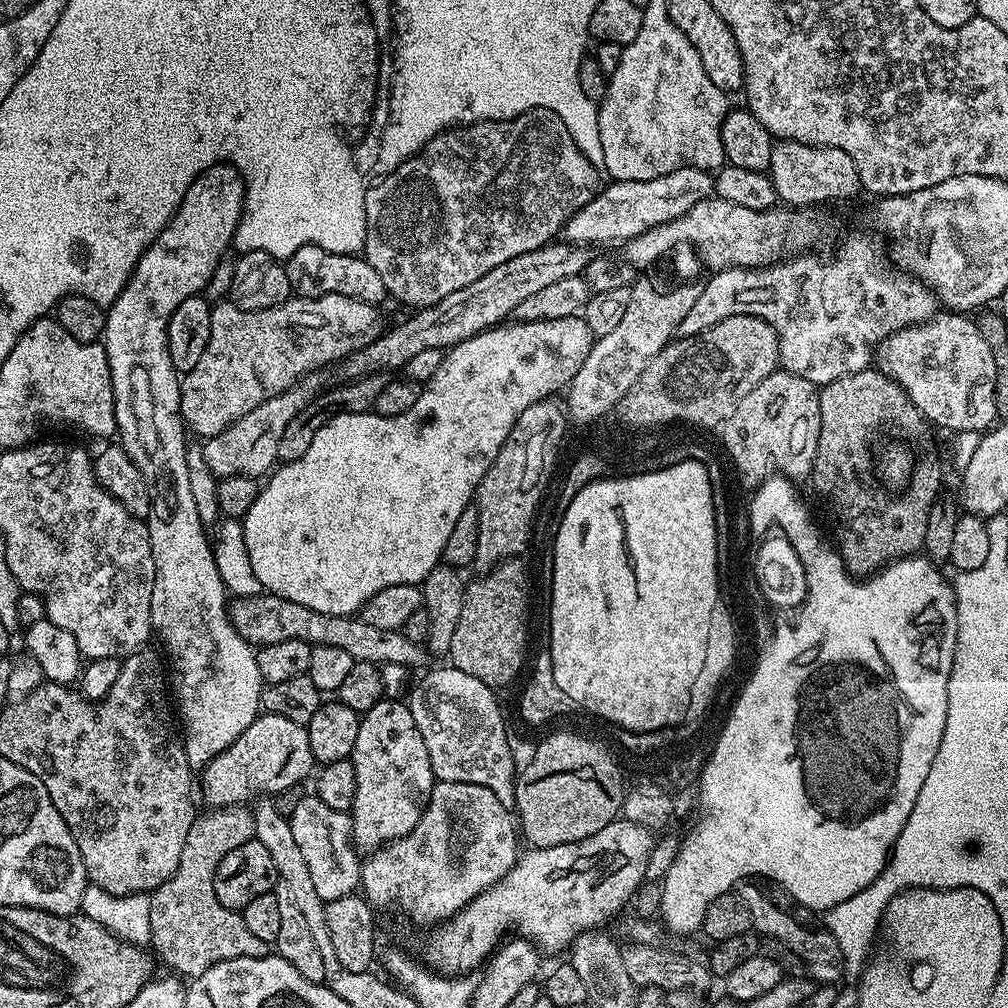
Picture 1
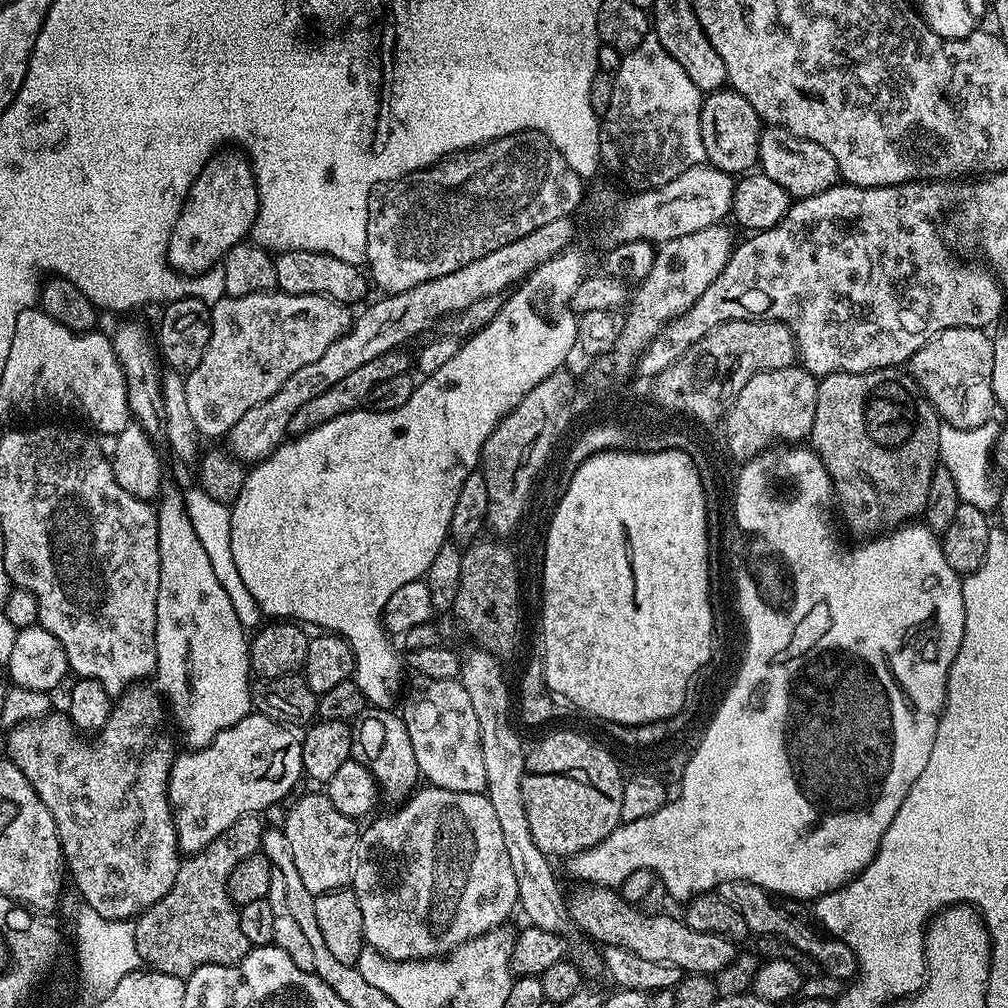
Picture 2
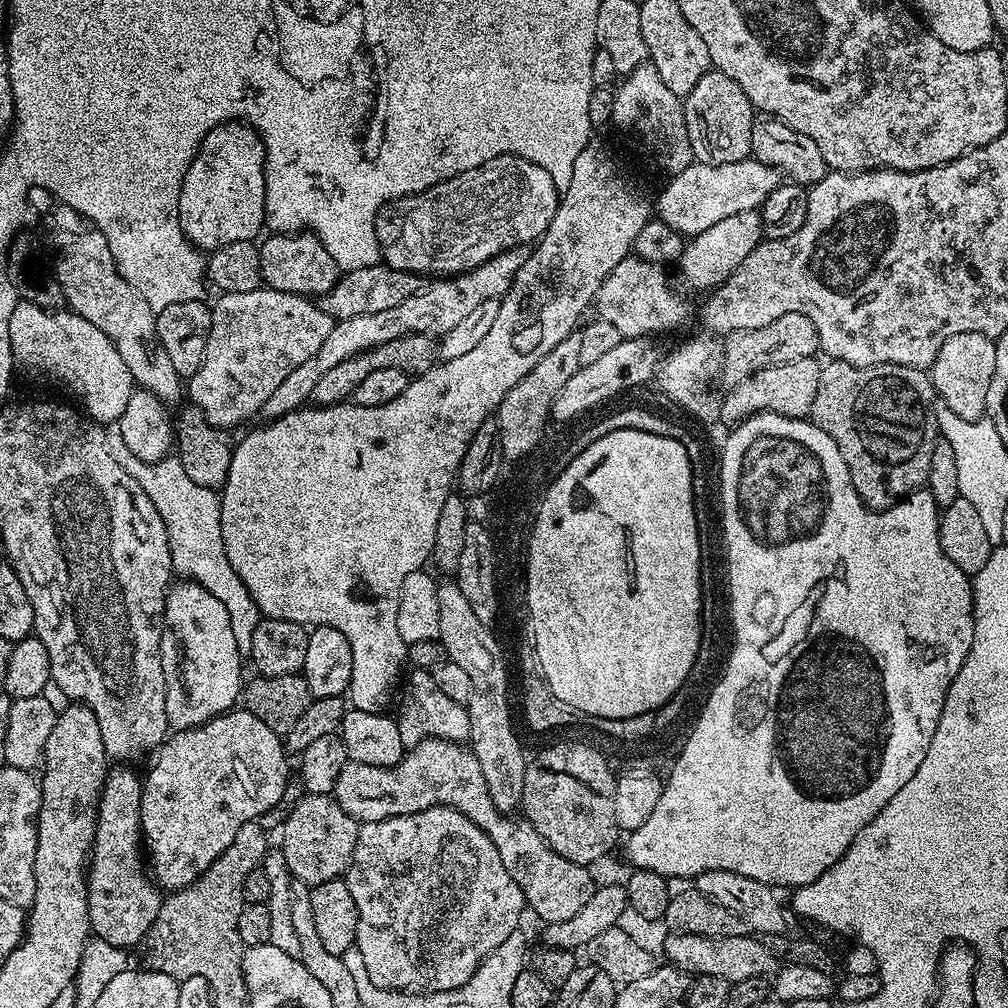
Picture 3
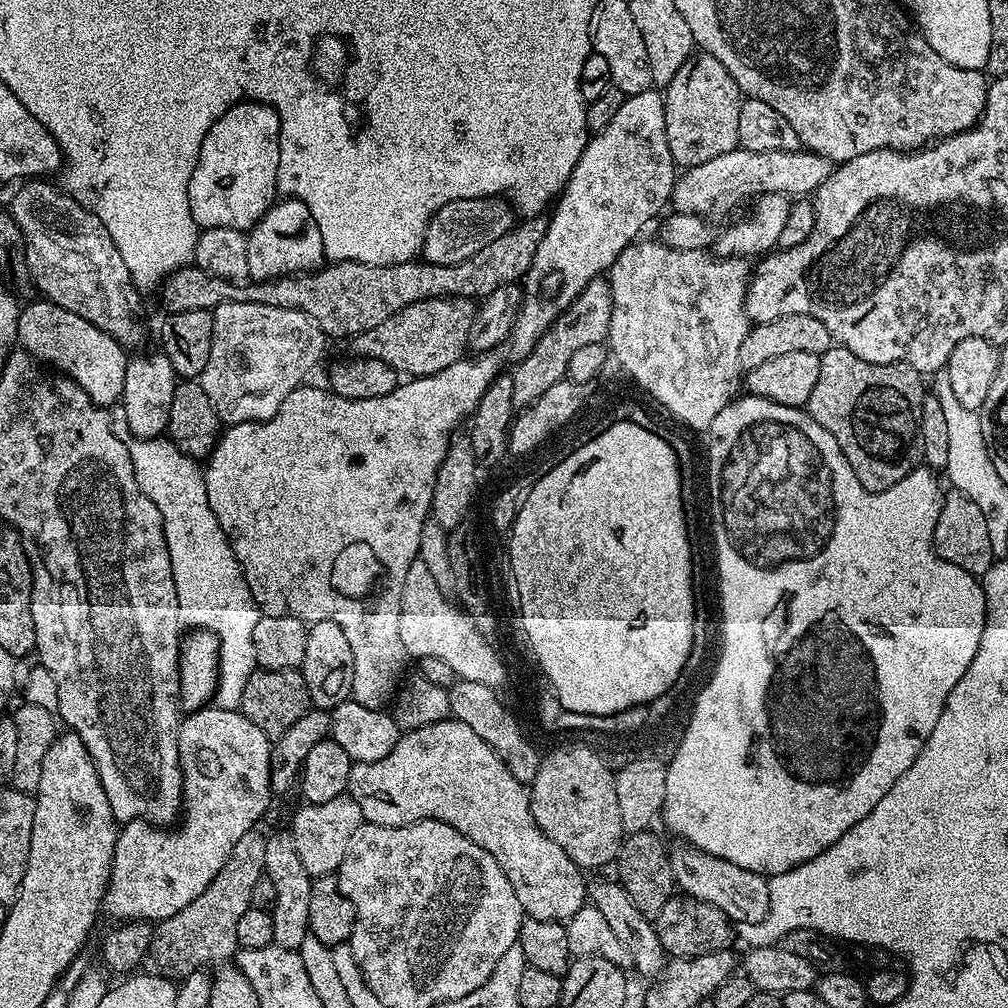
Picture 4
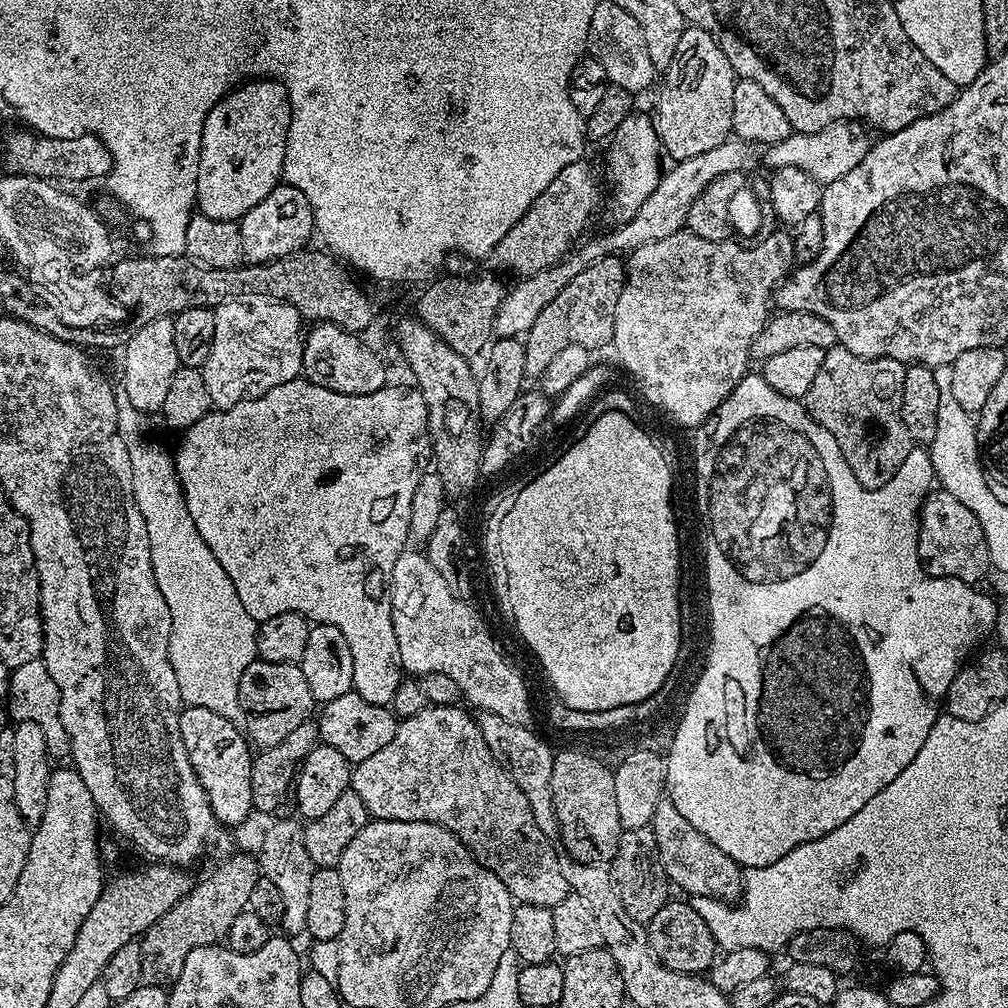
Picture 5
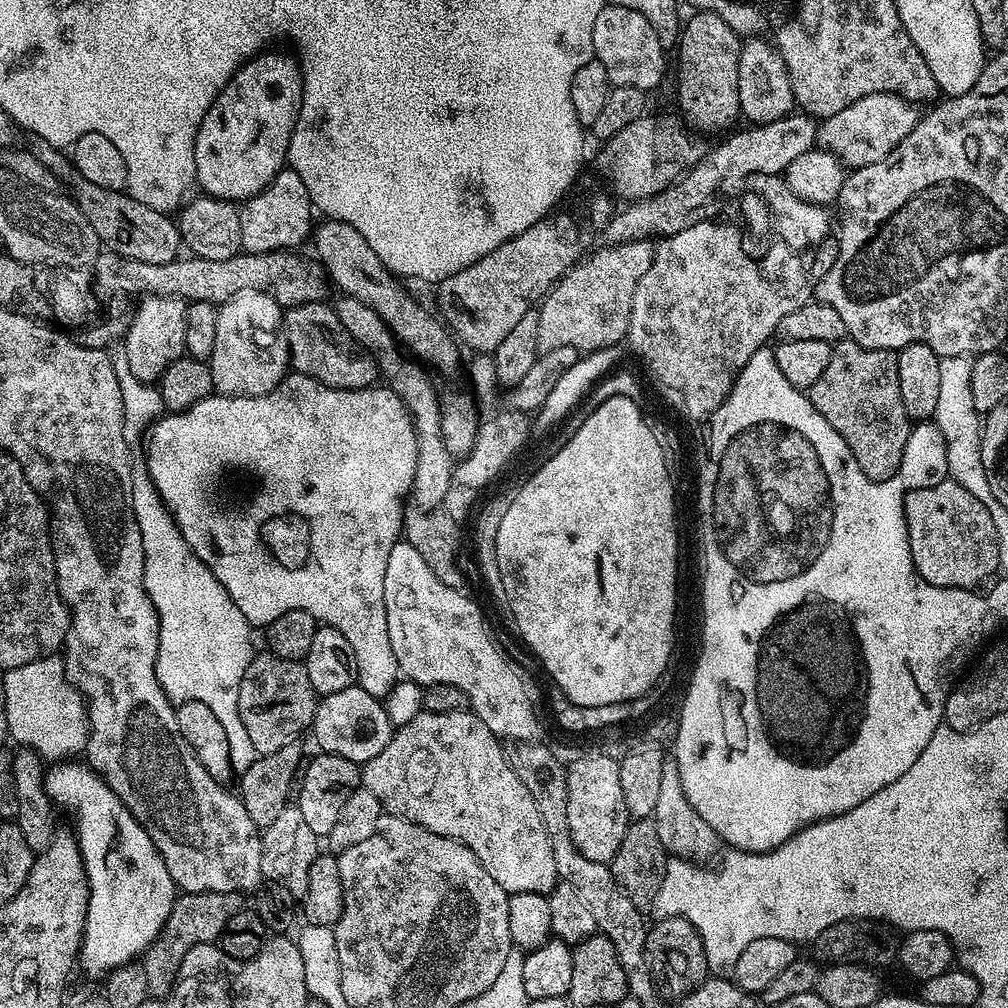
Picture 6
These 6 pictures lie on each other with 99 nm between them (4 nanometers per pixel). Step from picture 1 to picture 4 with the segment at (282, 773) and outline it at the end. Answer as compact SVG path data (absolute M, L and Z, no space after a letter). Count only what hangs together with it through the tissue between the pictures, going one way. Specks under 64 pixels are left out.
M205 706L196 709L194 712L187 713L181 719L180 729L178 730L178 758L180 759L180 769L184 779L182 819L175 830L150 824L146 820L130 820L117 831L114 858L112 859L112 873L108 879L108 888L104 892L104 903L102 905L102 912L105 917L108 915L112 922L127 922L129 920L159 922L166 918L174 918L174 914L178 914L178 910L190 906L190 902L194 902L194 898L198 898L198 894L202 894L202 890L206 890L206 886L210 886L210 882L214 882L214 878L218 878L218 870L222 870L226 858L230 858L230 850L234 850L234 846L242 839L242 834L253 831L257 827L256 823L263 818L268 803L274 799L274 793L270 786L270 754L272 753L272 746L273 741L268 735L262 730L258 730L258 726L254 726L254 722L250 722L250 718L246 718L243 712L235 708Z

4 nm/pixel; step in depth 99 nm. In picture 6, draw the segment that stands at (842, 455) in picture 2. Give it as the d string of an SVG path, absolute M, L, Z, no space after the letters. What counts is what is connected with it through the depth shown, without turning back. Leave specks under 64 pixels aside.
M850 338L837 340L830 366L826 366L822 378L807 389L806 395L814 410L846 438L846 446L850 446L850 454L854 454L866 478L889 480L895 474L910 431L906 406L902 406L902 390L898 390L895 351L861 348Z

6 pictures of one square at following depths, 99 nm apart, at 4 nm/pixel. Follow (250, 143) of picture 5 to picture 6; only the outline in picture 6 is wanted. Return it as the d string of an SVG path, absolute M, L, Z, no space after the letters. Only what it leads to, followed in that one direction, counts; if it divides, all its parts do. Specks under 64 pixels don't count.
M272 51L243 61L202 118L194 146L196 184L219 200L248 200L280 173L288 159L292 131L300 117L304 79L295 55Z

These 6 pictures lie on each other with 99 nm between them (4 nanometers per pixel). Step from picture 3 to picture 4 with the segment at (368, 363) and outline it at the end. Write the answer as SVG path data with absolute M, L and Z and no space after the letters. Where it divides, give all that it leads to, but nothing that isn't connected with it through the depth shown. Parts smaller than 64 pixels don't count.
M439 296L414 302L398 310L398 314L390 314L386 322L351 337L351 355L361 360L386 362L386 366L408 378L438 374L438 370L446 370L446 366L465 359L477 307L477 301L466 296Z

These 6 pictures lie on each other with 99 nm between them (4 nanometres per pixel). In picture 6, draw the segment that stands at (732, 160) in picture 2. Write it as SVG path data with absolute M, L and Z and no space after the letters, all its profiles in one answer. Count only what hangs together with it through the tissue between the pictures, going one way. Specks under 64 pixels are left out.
M702 12L691 13L693 16L683 21L682 31L678 37L680 48L680 65L676 68L676 100L680 103L679 115L689 125L697 129L724 128L732 124L740 116L740 103L738 102L738 58L742 47L741 37L718 14Z

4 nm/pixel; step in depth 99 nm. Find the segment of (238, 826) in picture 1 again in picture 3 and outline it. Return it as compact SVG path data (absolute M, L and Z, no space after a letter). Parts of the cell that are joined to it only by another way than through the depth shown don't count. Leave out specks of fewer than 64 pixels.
M251 820L234 834L234 842L190 886L163 897L158 918L150 926L142 941L147 967L153 972L170 974L170 978L182 981L186 978L202 978L208 983L213 1001L220 1004L236 1004L245 999L248 988L244 984L244 950L242 938L238 938L238 914L242 914L244 876L261 867L264 856L270 851L268 836L263 823Z

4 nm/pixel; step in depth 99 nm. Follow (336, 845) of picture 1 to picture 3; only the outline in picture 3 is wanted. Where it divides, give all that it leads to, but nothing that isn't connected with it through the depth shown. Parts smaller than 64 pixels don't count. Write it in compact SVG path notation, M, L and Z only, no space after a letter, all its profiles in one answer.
M301 795L301 800L288 812L284 820L284 845L282 851L286 866L292 872L292 879L300 880L309 886L322 882L339 880L347 873L360 824L331 795Z

